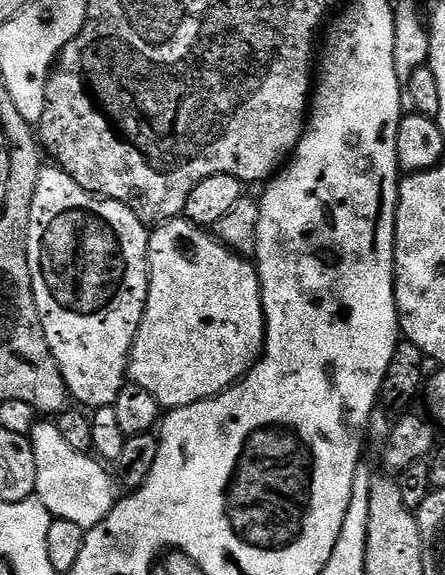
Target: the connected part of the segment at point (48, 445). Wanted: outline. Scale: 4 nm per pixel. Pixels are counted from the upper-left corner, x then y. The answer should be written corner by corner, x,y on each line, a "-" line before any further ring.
37,422
30,438
34,461
38,465
35,498
40,499
42,505
46,505
49,513
57,519
74,521
74,525
85,529
97,527
112,512
114,502
114,479
109,472
108,475
104,472
105,464
97,461
91,454
83,455
75,451
64,440
62,433
58,433
55,422

